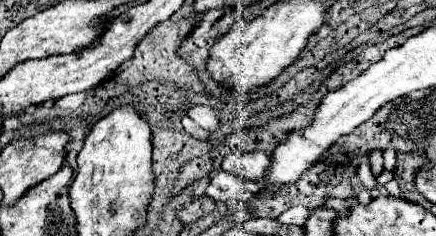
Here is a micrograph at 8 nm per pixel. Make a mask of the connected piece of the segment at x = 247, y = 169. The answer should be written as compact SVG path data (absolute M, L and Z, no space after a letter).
M247 152L241 154L239 158L239 168L237 168L237 176L241 176L241 180L255 180L259 182L265 168L267 168L267 156L263 152Z

